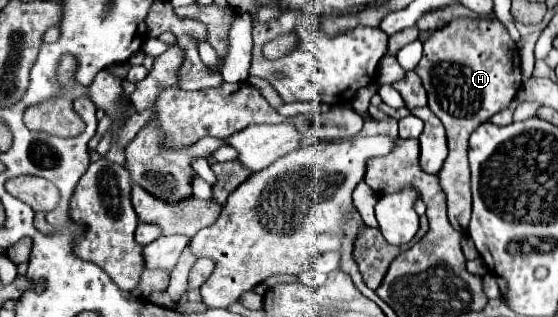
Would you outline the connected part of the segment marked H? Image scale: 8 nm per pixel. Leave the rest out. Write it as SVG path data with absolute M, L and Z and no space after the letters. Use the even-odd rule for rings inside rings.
M454 19L444 29L436 29L424 43L424 55L416 67L428 93L428 107L442 121L448 139L448 157L438 171L440 189L446 195L448 221L460 233L470 221L470 169L468 169L468 137L494 113L502 111L516 97L522 77L520 59L514 39L498 19Z

